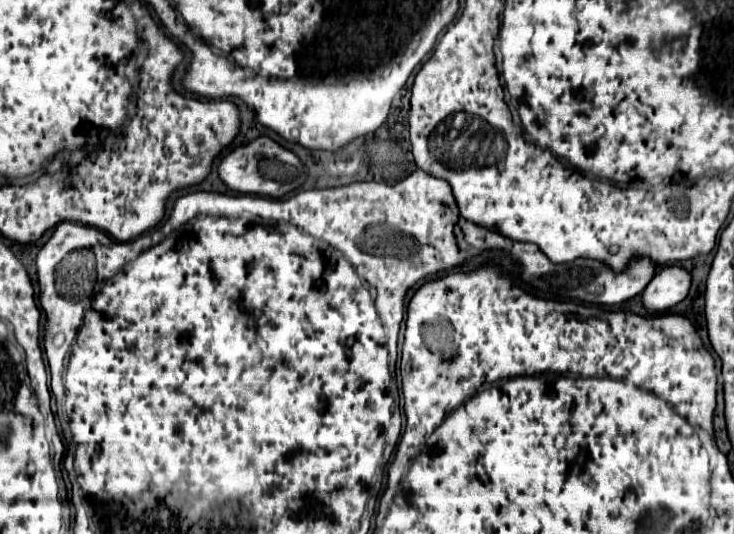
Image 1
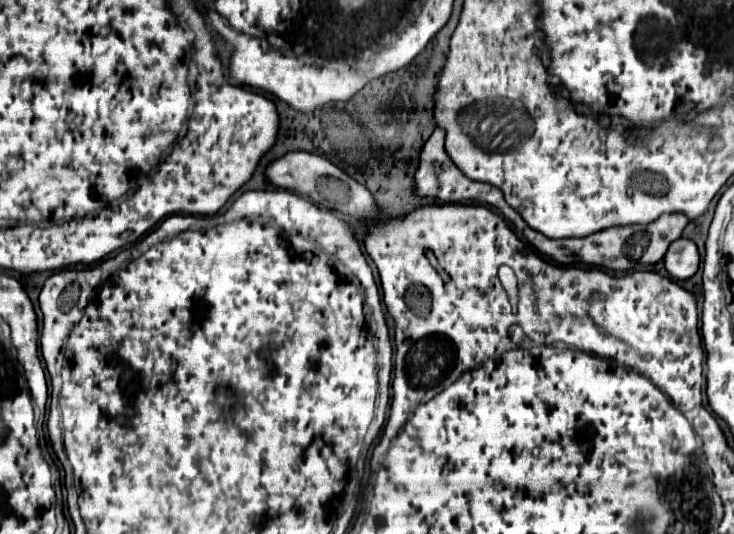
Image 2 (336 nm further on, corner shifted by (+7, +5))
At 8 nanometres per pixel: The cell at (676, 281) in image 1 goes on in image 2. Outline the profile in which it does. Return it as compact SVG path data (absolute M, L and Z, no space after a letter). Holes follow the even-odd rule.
M685 238L675 240L669 246L663 262L665 262L665 270L669 272L673 280L691 278L699 268L699 252L697 252L695 242L685 240Z

